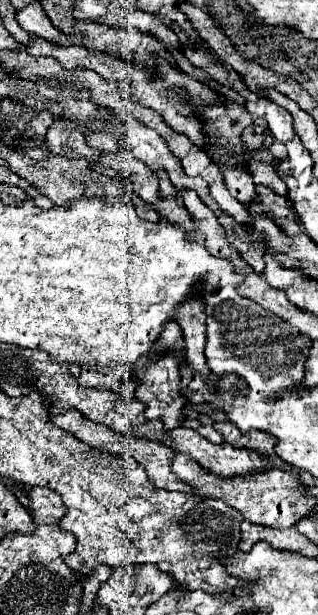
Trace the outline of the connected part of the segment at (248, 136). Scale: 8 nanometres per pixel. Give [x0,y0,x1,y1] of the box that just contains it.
[241,129,263,151]

